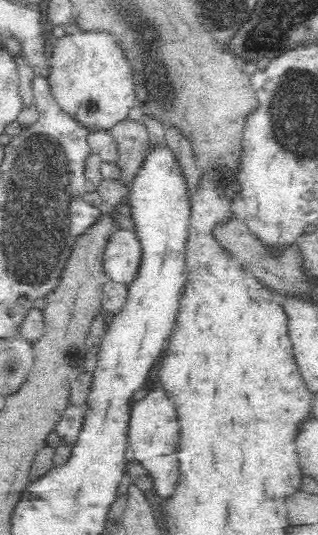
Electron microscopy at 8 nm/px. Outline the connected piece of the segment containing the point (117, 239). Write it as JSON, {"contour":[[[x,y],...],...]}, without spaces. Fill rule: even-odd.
{"contour":[[[121,229],[109,237],[103,263],[108,279],[119,283],[133,283],[139,273],[141,259],[143,247],[135,231]]]}

